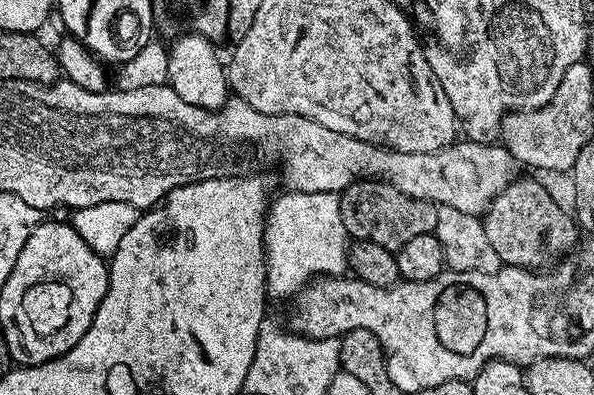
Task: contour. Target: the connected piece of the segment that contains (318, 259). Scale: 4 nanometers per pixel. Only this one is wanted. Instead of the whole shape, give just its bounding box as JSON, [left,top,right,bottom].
[264,191,350,298]

